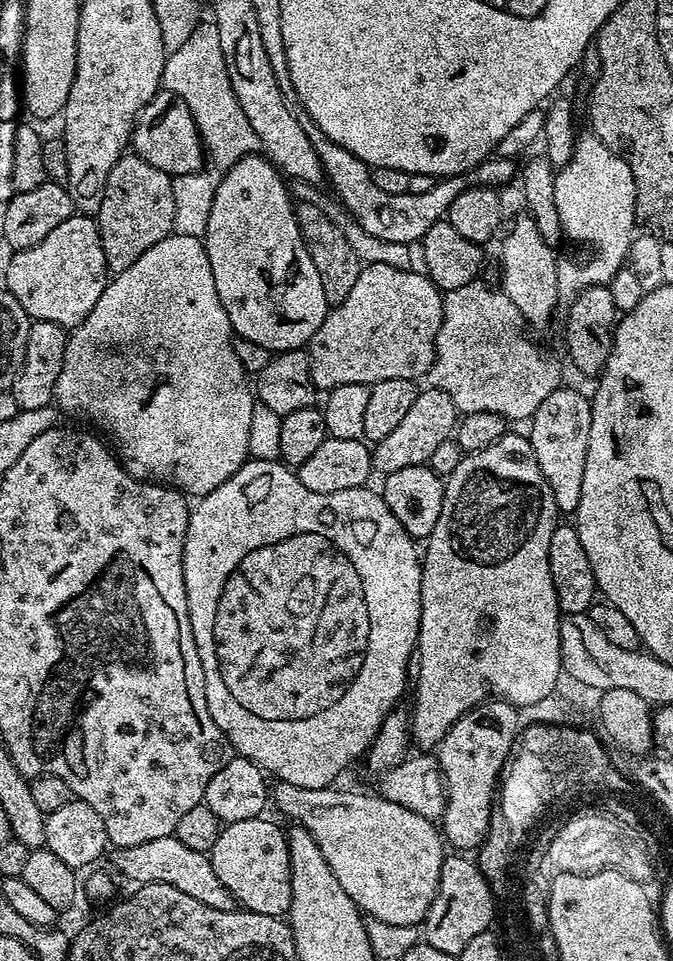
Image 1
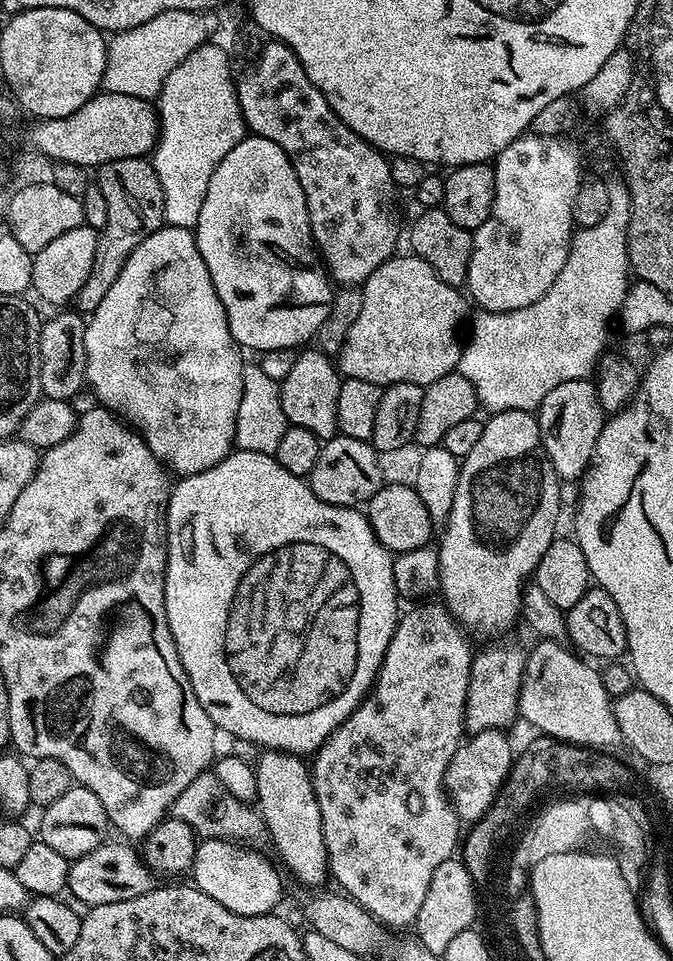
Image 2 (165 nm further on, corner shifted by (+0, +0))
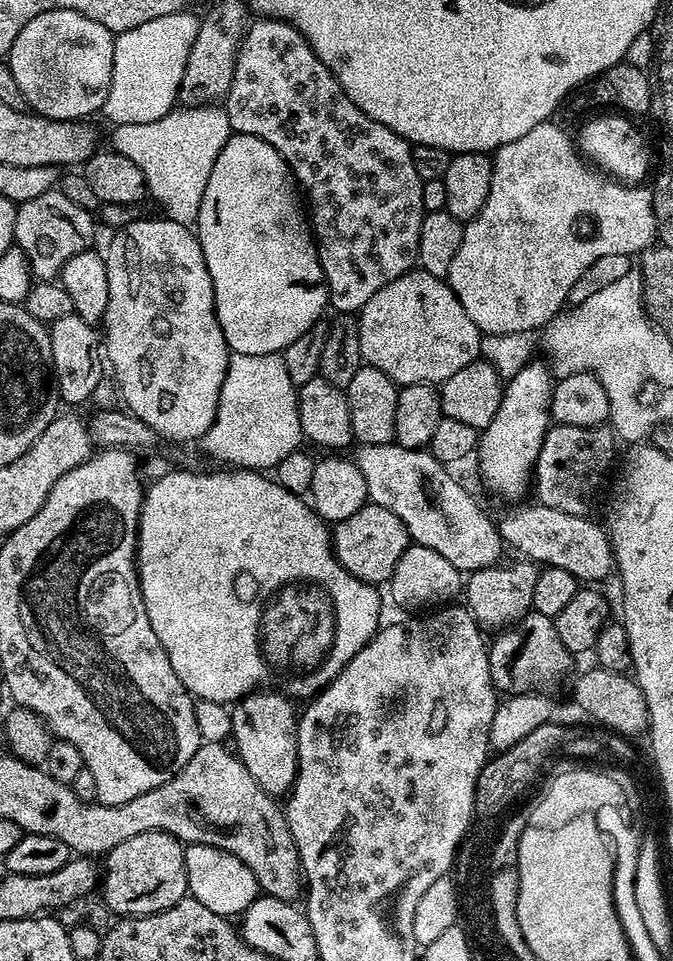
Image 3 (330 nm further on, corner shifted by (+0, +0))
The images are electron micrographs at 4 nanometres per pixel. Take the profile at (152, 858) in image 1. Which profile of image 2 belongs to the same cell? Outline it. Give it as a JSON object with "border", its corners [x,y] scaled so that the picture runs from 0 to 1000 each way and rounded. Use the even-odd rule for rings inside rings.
{"border":[[[195,877],[147,878],[134,889],[122,889],[122,893],[105,896],[101,900],[101,923],[108,938],[120,937],[125,943],[156,941],[158,939],[187,939],[187,934],[205,934],[205,930],[217,930],[229,922],[229,908],[214,898],[210,888],[195,882]]]}

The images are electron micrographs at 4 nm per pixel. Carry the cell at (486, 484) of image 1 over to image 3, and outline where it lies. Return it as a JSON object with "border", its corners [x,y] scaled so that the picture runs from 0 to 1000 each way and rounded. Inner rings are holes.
{"border":[[[786,377],[779,383],[764,389],[750,399],[749,413],[740,422],[740,431],[734,431],[734,439],[722,443],[713,450],[713,461],[710,463],[710,476],[713,475],[713,495],[719,504],[731,512],[761,520],[755,522],[773,522],[786,515],[788,505],[793,499],[793,488],[796,478],[802,471],[802,465],[817,444],[820,431],[820,406],[823,403],[823,391],[813,378]]]}

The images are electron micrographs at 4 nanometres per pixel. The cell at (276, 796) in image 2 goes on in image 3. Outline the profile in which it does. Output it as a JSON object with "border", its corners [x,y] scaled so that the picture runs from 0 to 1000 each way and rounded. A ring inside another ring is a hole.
{"border":[[[382,718],[364,724],[343,738],[342,770],[366,801],[377,805],[383,818],[389,818],[389,822],[395,822],[401,827],[416,830],[432,824],[434,816],[440,813],[443,741],[441,738],[434,738],[435,729],[421,719],[416,719],[418,721],[392,719]]]}

